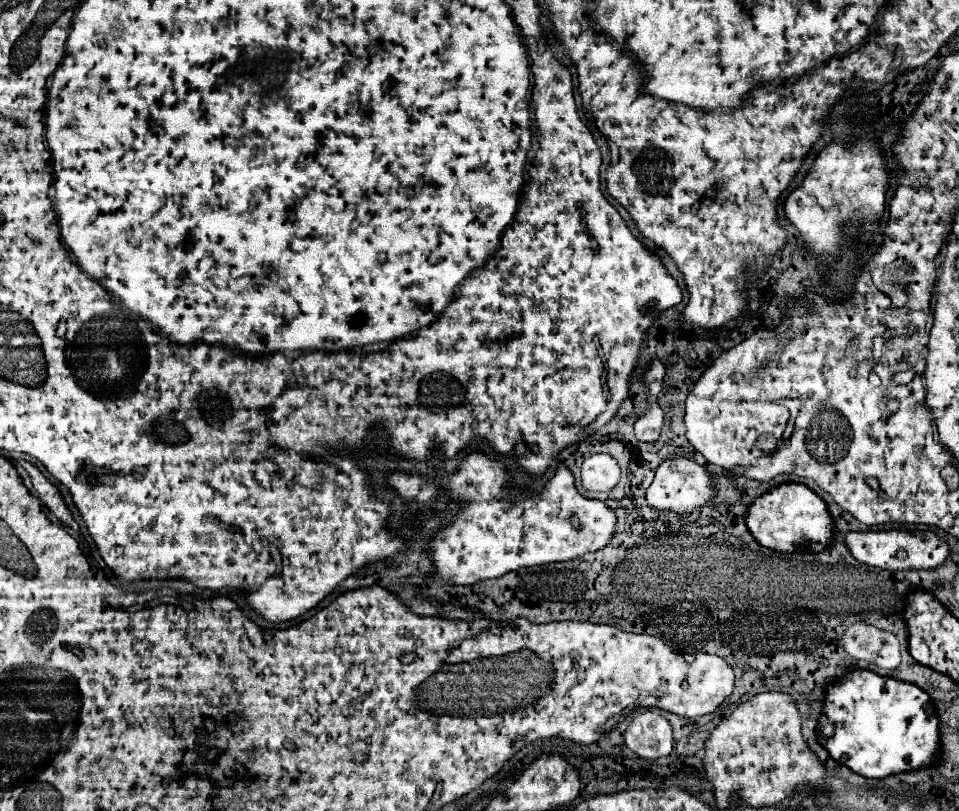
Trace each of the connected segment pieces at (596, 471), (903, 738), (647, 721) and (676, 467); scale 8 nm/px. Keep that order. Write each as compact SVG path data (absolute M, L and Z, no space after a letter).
M594 454L582 464L582 484L590 492L608 492L618 484L620 478L620 466L610 454Z
M850 670L824 688L822 714L836 724L832 738L818 740L828 754L866 778L886 778L934 764L938 756L938 718L926 692L870 670Z
M656 712L638 714L624 732L626 746L644 760L658 760L672 752L672 728Z
M688 458L664 460L658 466L654 482L650 484L648 494L646 494L646 500L650 502L652 508L672 510L672 512L678 512L678 514L694 512L712 498L714 498L714 486L710 482L710 474L702 466L698 466L694 460L688 460Z

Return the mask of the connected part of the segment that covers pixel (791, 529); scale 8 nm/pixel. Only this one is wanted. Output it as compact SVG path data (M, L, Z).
M784 482L752 500L746 514L746 526L760 546L778 552L794 552L798 546L822 550L826 544L830 544L834 530L832 518L822 498L816 496L808 486L796 482Z

